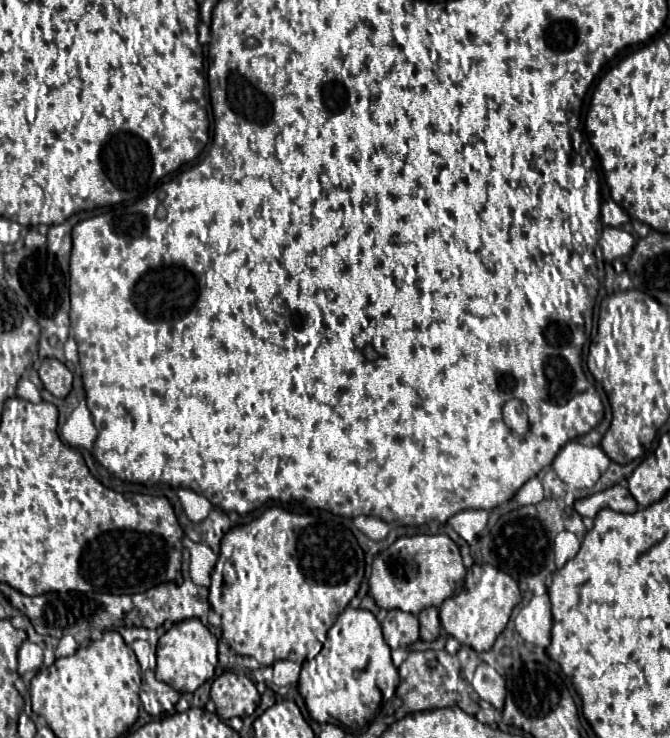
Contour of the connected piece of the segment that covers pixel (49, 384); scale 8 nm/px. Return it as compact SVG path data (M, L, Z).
M44 359L38 375L44 383L44 387L54 395L54 397L66 397L72 391L72 373L64 363L58 359Z

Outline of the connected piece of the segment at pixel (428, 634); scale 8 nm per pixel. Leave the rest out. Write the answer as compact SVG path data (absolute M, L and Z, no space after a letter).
M436 607L424 609L424 611L418 615L418 619L420 619L420 637L422 637L424 641L434 641L434 639L438 639L440 629L442 629L440 617L438 617L438 609L436 609Z

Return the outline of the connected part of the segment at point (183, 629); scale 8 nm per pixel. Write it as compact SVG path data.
M186 619L176 623L170 631L166 631L156 649L158 665L156 665L156 677L170 687L174 687L180 693L196 691L202 683L214 677L214 669L218 663L218 651L216 651L216 637L208 631L206 625L202 625L200 619Z

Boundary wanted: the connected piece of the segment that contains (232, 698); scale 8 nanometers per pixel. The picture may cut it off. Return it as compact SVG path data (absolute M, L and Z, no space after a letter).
M226 671L214 679L210 697L216 703L216 713L222 719L252 715L261 700L251 678L232 671Z

